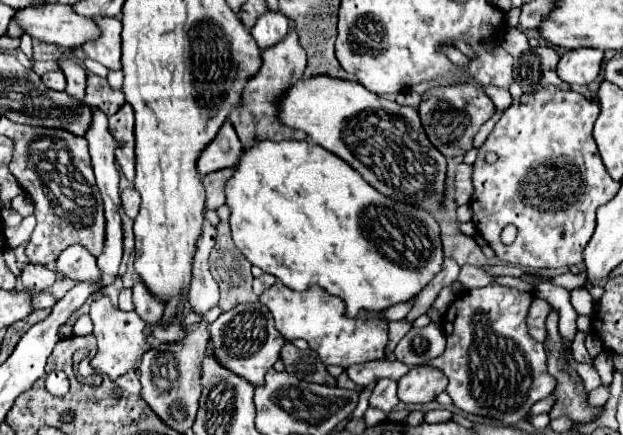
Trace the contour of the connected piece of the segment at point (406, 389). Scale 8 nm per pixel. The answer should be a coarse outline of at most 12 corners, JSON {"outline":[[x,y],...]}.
{"outline":[[412,367],[398,381],[404,403],[430,403],[448,385],[436,367]]}

